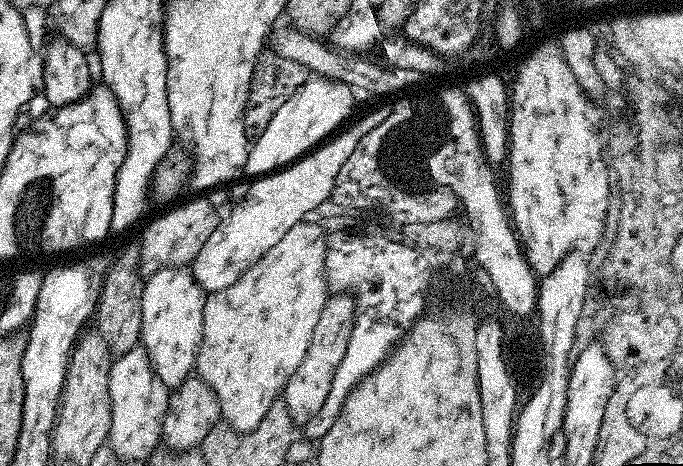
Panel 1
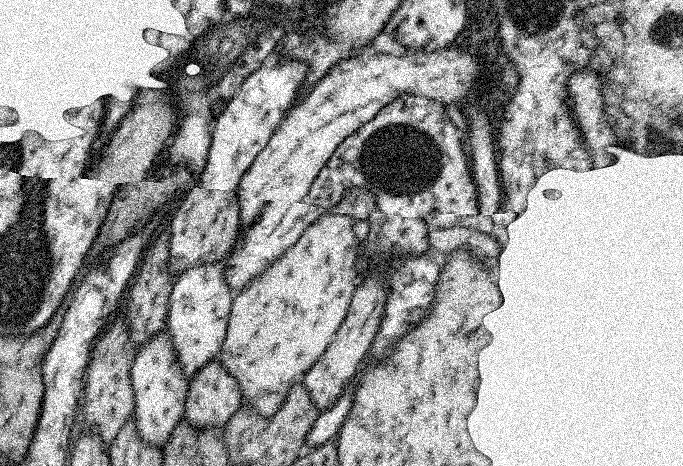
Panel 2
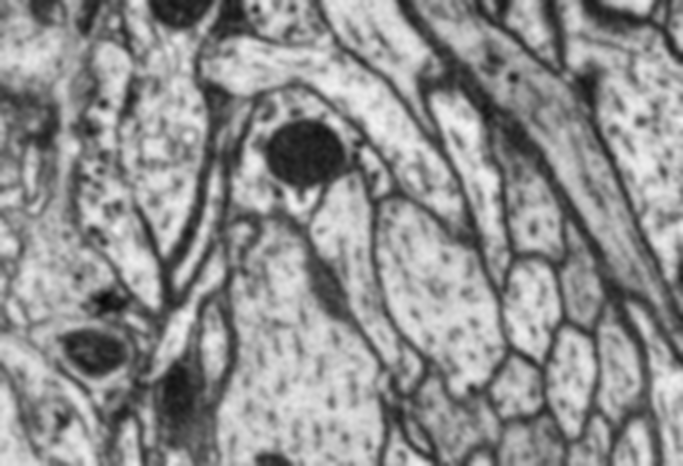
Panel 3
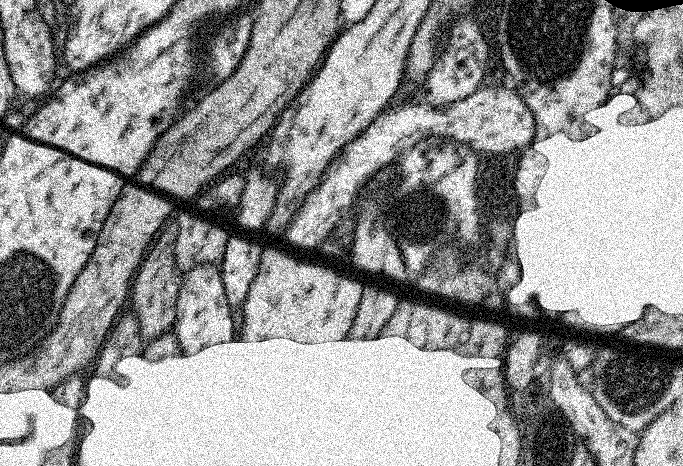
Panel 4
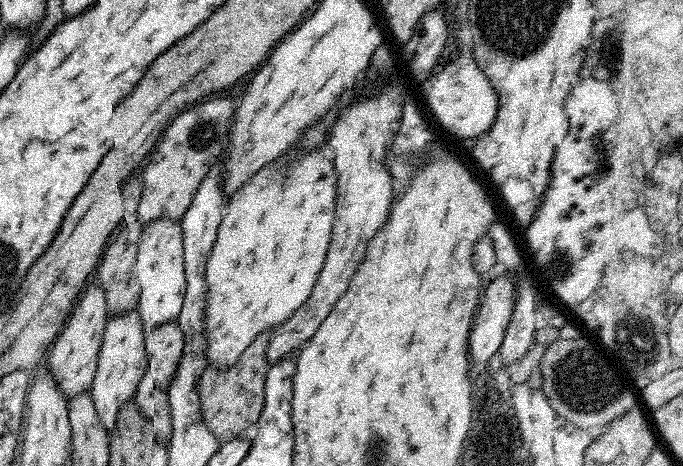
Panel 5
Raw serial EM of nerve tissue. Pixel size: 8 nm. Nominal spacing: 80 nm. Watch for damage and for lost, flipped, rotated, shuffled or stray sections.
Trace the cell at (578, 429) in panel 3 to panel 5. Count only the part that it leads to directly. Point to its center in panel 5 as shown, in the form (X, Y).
(121, 360)

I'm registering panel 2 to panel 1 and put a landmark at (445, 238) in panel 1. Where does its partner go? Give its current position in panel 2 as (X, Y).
(466, 242)

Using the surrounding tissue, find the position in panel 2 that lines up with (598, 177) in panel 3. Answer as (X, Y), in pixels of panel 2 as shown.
(105, 168)

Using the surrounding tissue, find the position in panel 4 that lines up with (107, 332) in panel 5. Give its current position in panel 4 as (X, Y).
(150, 339)

